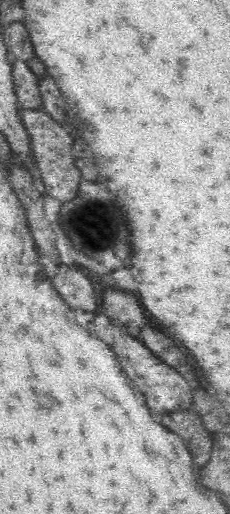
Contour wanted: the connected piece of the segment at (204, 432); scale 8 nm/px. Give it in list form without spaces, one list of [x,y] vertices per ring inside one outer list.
[[[192,410],[168,413],[163,416],[161,424],[183,439],[196,467],[208,465],[212,453],[212,437],[198,414]]]

